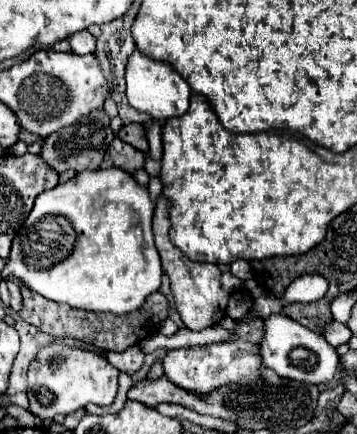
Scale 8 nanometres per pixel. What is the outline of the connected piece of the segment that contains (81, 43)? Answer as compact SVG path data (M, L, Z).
M88 30L76 32L74 36L68 38L68 42L74 54L94 54L96 52L96 38Z

